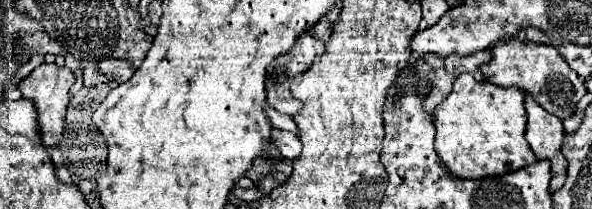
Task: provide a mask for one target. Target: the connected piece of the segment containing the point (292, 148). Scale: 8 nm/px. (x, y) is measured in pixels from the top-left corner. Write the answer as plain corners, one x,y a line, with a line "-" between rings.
273,129
271,131
271,141
273,145
277,145
279,153
283,159
295,159
299,157
299,151
301,151
301,143
299,143
299,137
295,133
287,133
287,131
279,131
279,129

